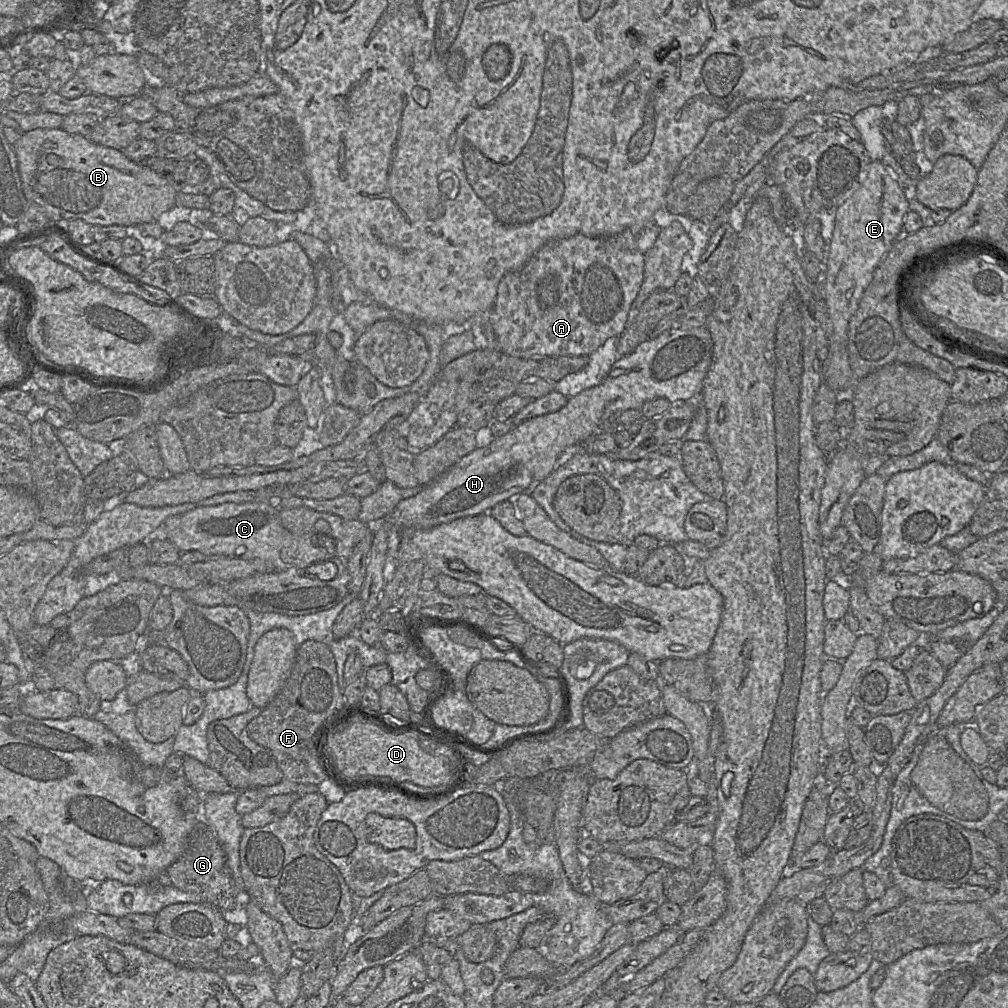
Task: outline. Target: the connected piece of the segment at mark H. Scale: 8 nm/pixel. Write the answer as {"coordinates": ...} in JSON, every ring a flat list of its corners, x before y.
{"coordinates":[[705,326,699,328,692,328,688,330,674,327,670,330,663,332,660,336,658,336,655,339,648,339,647,341,641,343,635,349,634,352,624,357,621,357,617,362,615,362,611,367,608,376,601,384,585,389,576,396,569,398,567,404,559,411,548,413,542,416,534,417,532,419,523,421,520,424,514,425,514,427,507,434,505,434,502,437,496,438,495,440,490,442,489,445,485,447,477,447,471,453,464,456,455,465,449,468,445,473,443,473,429,485,425,486,420,493,418,493,413,497,400,501,387,519,390,519,391,522,400,529,406,529,406,528,430,529,437,525,448,523,458,518,463,518,466,516,474,516,485,512,489,512,496,504,505,500,511,500,511,501,515,500,515,498,521,493,526,493,531,495,535,487,539,483,541,483,541,481,543,481,548,475,550,475,553,472,553,470,558,466,558,464,567,455,569,455,571,452,574,452,583,441,591,437,594,433,598,431,617,432,620,429,626,429,623,427,619,427,619,423,617,423,618,416,615,414,622,413,624,411,631,409,640,409,645,402,656,398,665,398,669,400,672,404,698,401,702,391,704,379,707,375,707,372,712,362,712,351,713,351,713,340,710,331]]}

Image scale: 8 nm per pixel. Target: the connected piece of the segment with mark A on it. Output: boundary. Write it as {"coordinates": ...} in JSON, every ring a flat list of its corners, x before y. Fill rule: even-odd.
{"coordinates":[[625,230,607,237,577,234,541,247,518,271,502,277,490,310,490,324,497,349,528,359,534,356,589,356,607,339,624,330,628,313,644,278,644,253,638,248,636,232]]}

